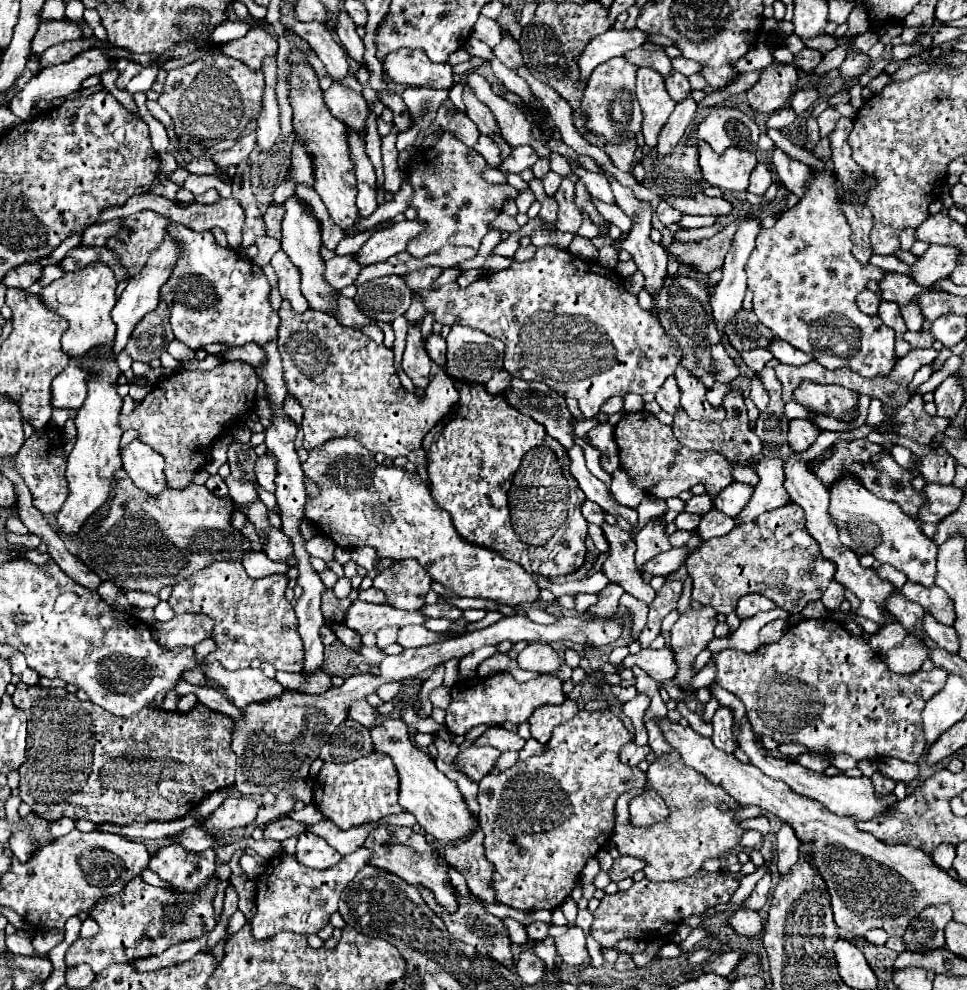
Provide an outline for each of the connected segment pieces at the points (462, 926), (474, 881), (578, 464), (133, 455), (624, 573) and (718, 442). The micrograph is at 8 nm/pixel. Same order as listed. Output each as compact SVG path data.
M421 887L419 893L421 893L421 897L425 899L425 903L443 919L447 931L449 931L455 939L459 939L459 941L463 941L463 943L467 943L467 945L473 945L477 953L481 953L481 955L485 955L485 957L489 957L489 959L493 959L493 961L497 961L497 963L501 963L501 965L505 965L505 967L511 967L511 965L513 965L513 961L511 961L511 941L509 941L509 935L507 935L507 929L505 929L503 921L497 919L497 917L493 917L493 915L489 915L481 903L475 903L475 901L471 901L471 899L463 899L463 897L459 897L459 893L455 891L455 895L457 895L457 899L459 899L459 909L457 909L457 913L447 915L447 913L435 903L433 893L431 893L429 889L423 889L423 887Z
M475 829L471 841L459 841L459 845L445 845L445 861L455 867L469 885L471 895L495 903L495 891L491 889L493 867L483 855L483 831Z
M573 445L571 449L567 449L567 455L569 455L569 461L571 461L571 475L577 479L581 491L585 493L585 497L591 499L591 501L595 501L595 503L599 503L599 505L601 505L605 511L609 511L611 515L621 515L621 517L625 517L627 521L633 523L631 527L635 529L635 527L637 527L637 511L635 511L635 509L627 509L627 507L615 503L615 501L609 497L605 485L603 485L595 475L591 475L591 471L587 469L585 457L583 457L583 449L577 447L577 445Z
M135 439L121 449L121 457L123 457L123 469L127 471L135 487L143 489L149 495L157 495L165 489L165 475L163 475L165 461L157 451Z
M603 523L601 529L609 543L607 561L603 563L605 577L611 583L619 583L627 593L635 595L637 599L641 599L649 605L655 599L655 591L649 583L643 581L641 573L635 569L635 561L633 561L635 541L633 541L631 533L623 531L617 525L609 525L609 523Z
M731 389L723 397L723 409L725 409L725 419L721 423L707 423L707 421L693 421L687 417L687 413L679 407L679 413L675 413L675 421L671 425L673 435L687 445L693 451L717 451L723 453L731 465L743 465L747 467L747 459L751 455L761 455L763 445L759 443L759 437L755 431L749 429L749 417L747 417L747 407L743 403L743 393L741 389Z

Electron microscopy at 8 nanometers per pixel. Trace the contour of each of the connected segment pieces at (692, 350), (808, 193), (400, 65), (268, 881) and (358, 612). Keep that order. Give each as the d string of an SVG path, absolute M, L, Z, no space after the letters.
M677 277L677 279L665 279L663 289L657 295L657 307L659 307L659 321L661 327L667 331L667 335L675 337L683 349L681 365L689 369L705 387L711 387L713 383L731 383L741 375L737 363L731 359L731 355L725 351L721 343L721 335L715 327L715 321L711 317L711 287L699 285L693 279Z
M811 167L811 171L813 179L807 183L803 199L793 209L789 209L771 229L763 229L759 233L755 249L745 265L747 285L755 293L753 311L759 321L767 325L779 339L791 343L803 353L813 355L815 361L827 369L849 367L863 377L889 375L897 361L893 349L895 333L893 329L885 327L877 315L865 315L855 305L855 297L865 289L867 281L880 281L887 271L871 265L863 267L851 255L851 227L839 207L835 175L829 167L823 167L821 171Z
M397 49L383 59L383 73L401 85L451 89L453 73L449 63L433 63L419 49Z
M359 847L355 853L343 857L339 865L315 871L299 865L293 855L277 855L269 861L267 871L257 881L257 913L251 919L251 933L255 939L271 939L281 931L291 931L299 935L313 935L329 923L329 917L337 911L339 897L345 885L367 865L371 857L369 849Z
M353 601L345 613L345 625L359 635L377 633L383 627L405 627L405 625L421 625L427 621L419 611L403 611L391 605L373 605L365 601Z

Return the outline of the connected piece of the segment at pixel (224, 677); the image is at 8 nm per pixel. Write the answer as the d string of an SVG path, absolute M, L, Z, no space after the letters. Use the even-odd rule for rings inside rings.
M211 663L207 667L203 665L199 669L207 673L217 685L221 685L227 691L227 697L239 709L245 709L251 703L275 699L285 691L275 679L267 679L261 669L247 667L241 671L227 671L219 663Z

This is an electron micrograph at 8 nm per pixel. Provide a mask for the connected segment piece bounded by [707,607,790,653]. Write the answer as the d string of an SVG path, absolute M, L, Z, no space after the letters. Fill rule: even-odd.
M779 607L772 609L771 611L761 612L751 618L741 621L738 629L732 634L717 638L715 637L707 649L713 651L713 653L719 653L723 649L735 649L741 650L746 653L755 651L759 645L759 631L765 623L769 623L775 619L787 619L789 613Z

